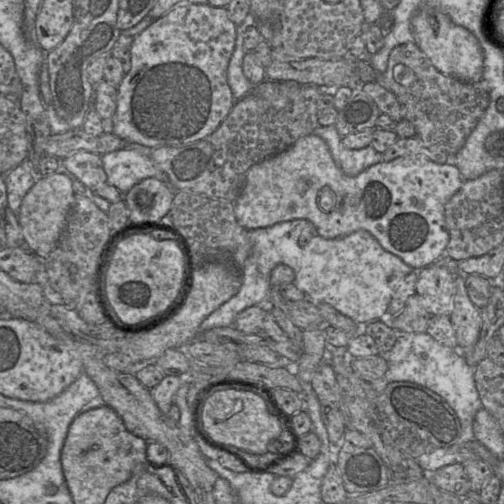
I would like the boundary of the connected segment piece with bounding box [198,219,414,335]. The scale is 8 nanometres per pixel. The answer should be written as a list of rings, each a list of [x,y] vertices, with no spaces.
[[[297,219],[280,222],[266,228],[249,230],[252,249],[241,269],[242,285],[239,292],[204,319],[198,335],[218,327],[233,327],[237,315],[248,307],[266,305],[272,289],[270,274],[279,264],[291,267],[295,273],[293,284],[313,303],[327,303],[357,324],[368,324],[387,315],[392,295],[402,280],[414,269],[402,259],[382,248],[367,231],[359,230],[347,236],[326,239],[318,235],[308,220]]]

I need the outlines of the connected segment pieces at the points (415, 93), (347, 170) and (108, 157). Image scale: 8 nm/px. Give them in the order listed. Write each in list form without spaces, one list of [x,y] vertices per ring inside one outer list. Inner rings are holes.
[[[415,43],[395,47],[389,55],[388,66],[384,73],[378,74],[369,61],[357,61],[357,68],[360,84],[376,82],[393,93],[403,108],[403,118],[415,127],[415,137],[424,146],[441,148],[451,156],[451,163],[489,106],[489,94],[483,89],[482,79],[479,83],[470,83],[441,73]]]
[[[334,125],[318,127],[313,134],[320,137],[328,146],[338,168],[348,176],[357,176],[367,168],[383,161],[382,154],[371,146],[362,149],[347,149]]]
[[[131,145],[120,150],[109,152],[101,156],[104,171],[107,175],[108,184],[116,187],[121,194],[128,192],[135,184],[146,178],[156,178],[161,182],[169,185],[174,192],[178,191],[174,188],[168,176],[160,170],[151,160],[149,152],[151,148],[142,145]]]

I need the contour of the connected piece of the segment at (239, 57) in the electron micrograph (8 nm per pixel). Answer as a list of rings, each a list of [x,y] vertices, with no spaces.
[[[240,25],[237,27],[235,50],[227,69],[227,80],[235,101],[244,98],[254,87],[254,85],[244,76],[242,69],[243,58],[247,52],[244,48],[245,26],[246,25]]]

